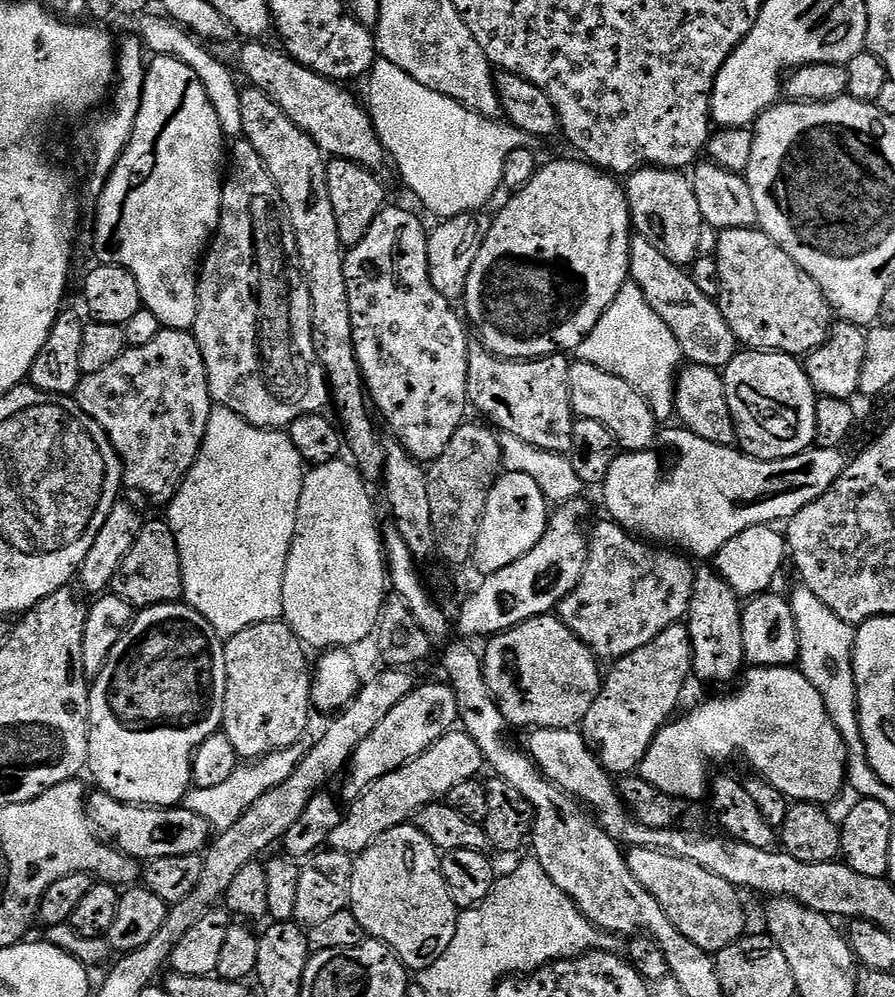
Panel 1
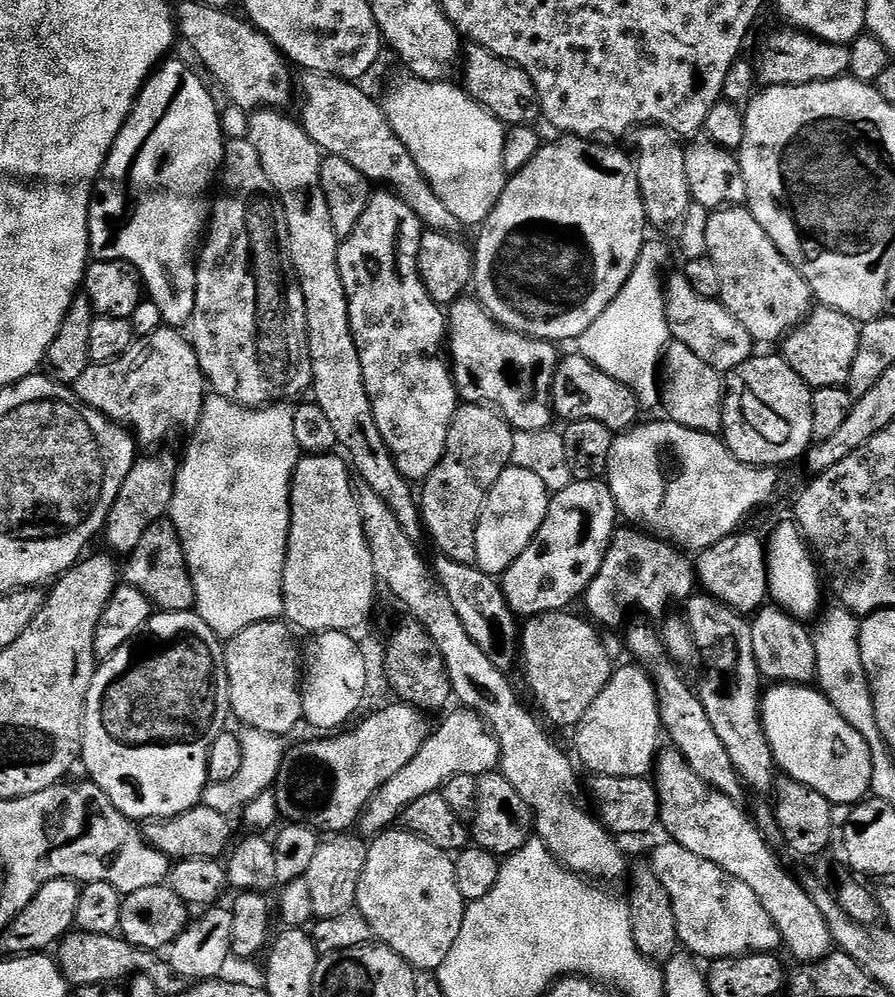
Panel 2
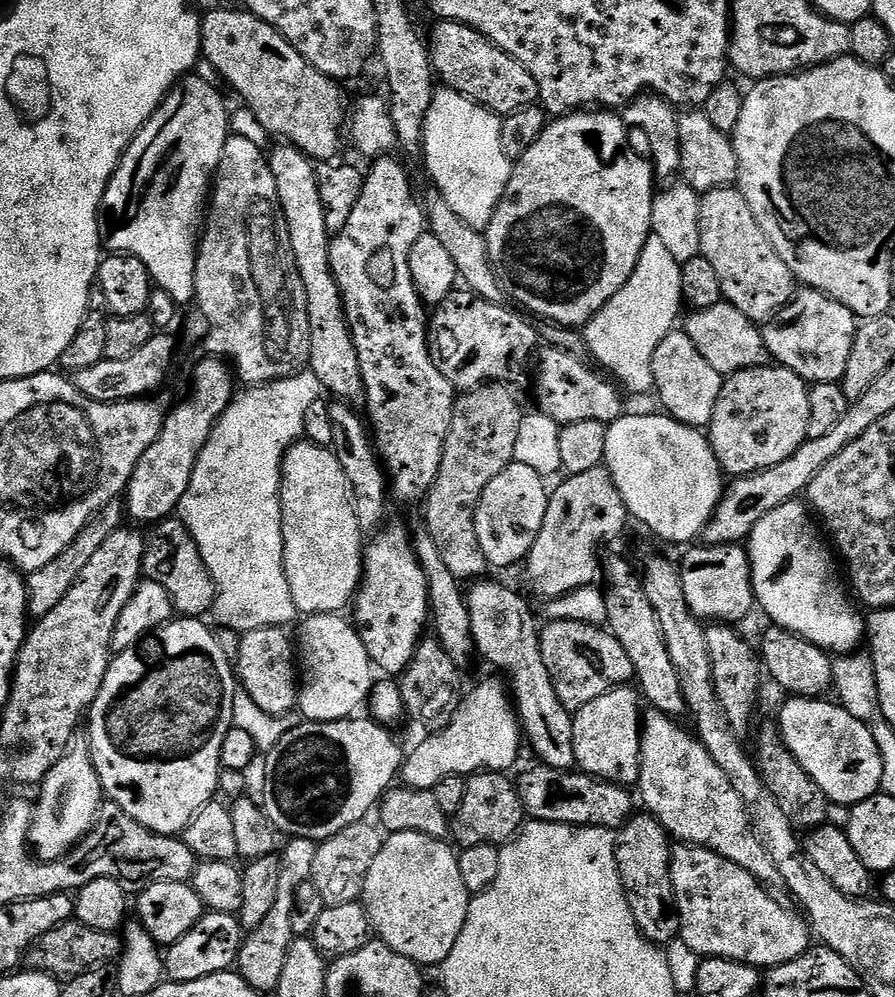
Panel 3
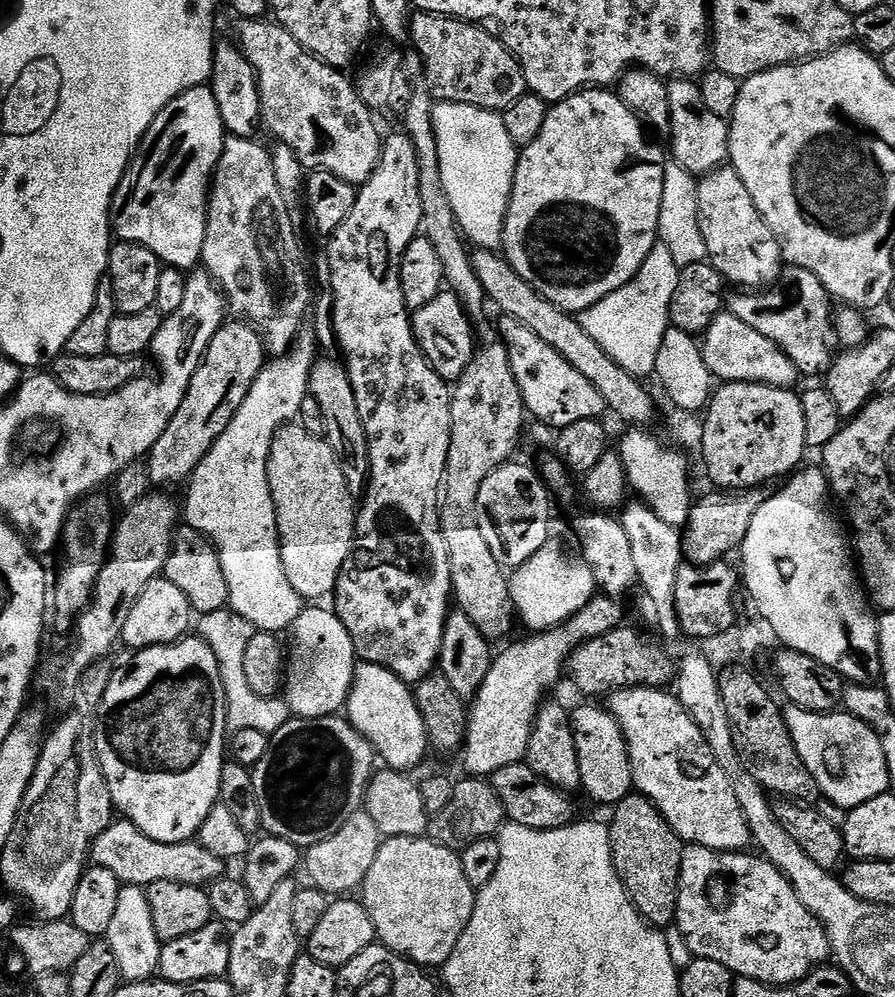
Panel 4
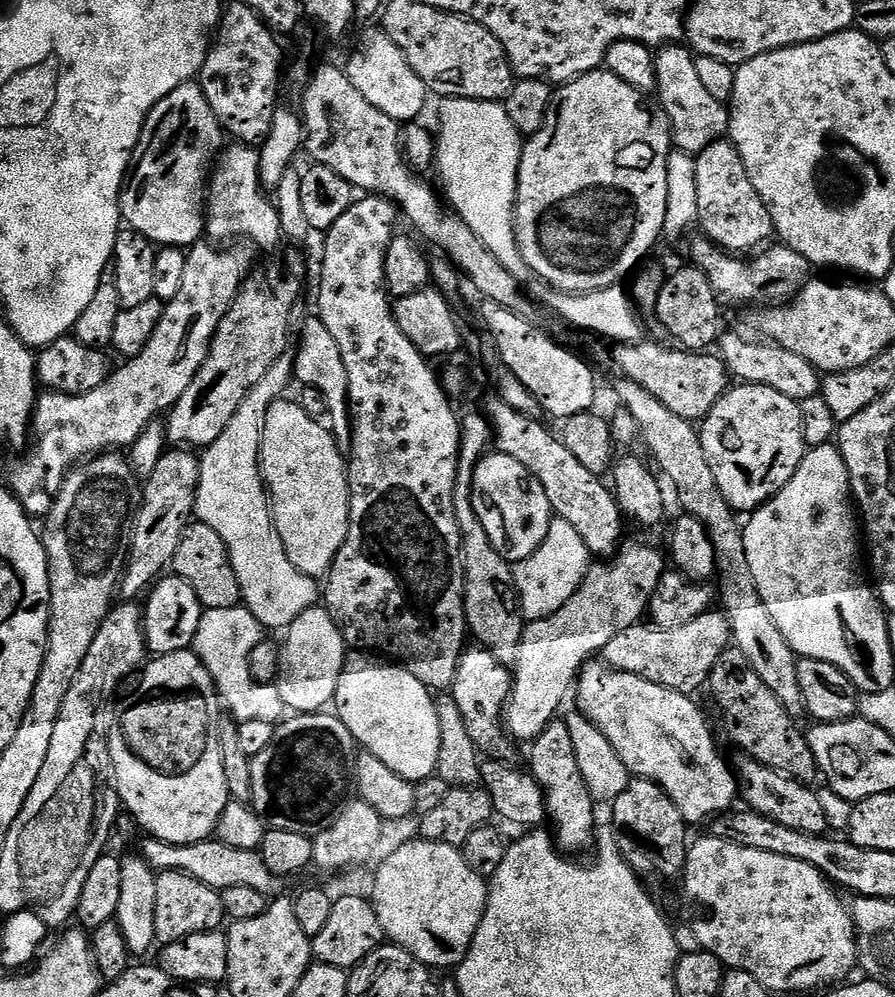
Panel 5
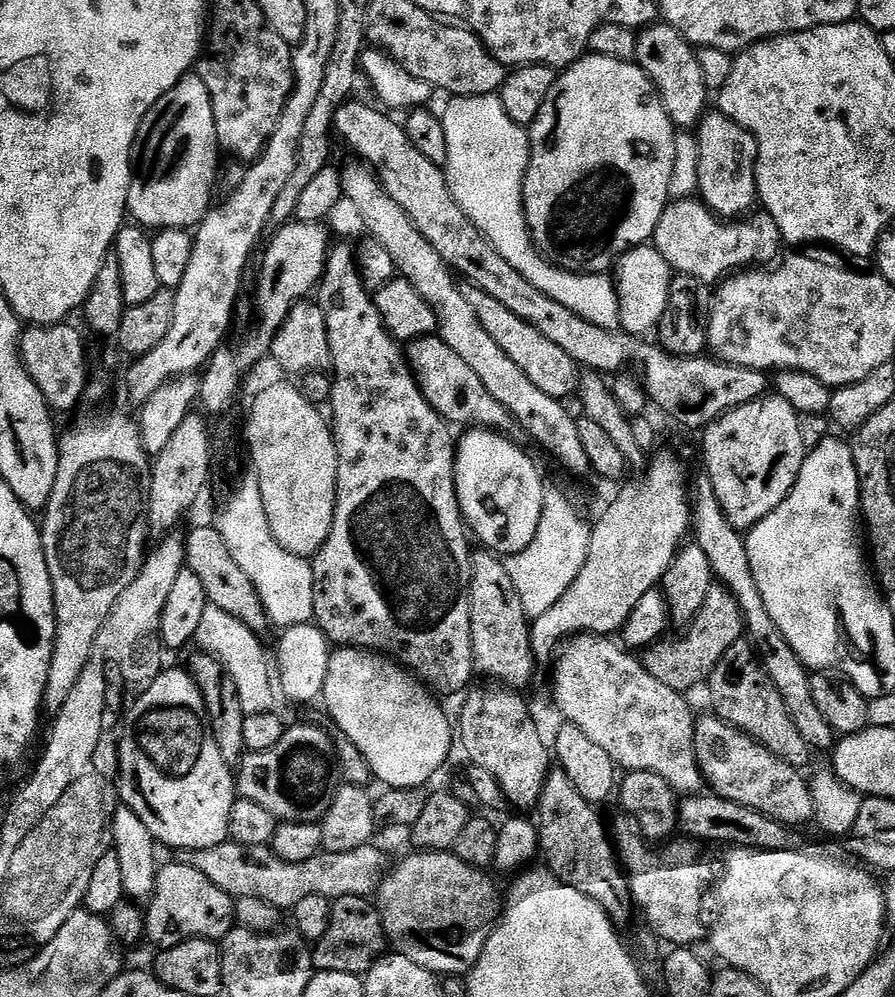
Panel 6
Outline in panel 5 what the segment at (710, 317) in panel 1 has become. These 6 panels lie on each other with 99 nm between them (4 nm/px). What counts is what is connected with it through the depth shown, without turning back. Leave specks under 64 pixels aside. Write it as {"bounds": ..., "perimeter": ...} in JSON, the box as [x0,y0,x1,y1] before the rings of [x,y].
{"bounds":[718,331,822,402],"perimeter":[[[725,331],[718,341],[718,355],[723,360],[724,365],[727,366],[729,373],[737,381],[746,384],[757,384],[758,386],[770,386],[774,390],[778,390],[778,394],[786,394],[786,398],[797,402],[821,395],[822,376],[821,373],[817,372],[815,366],[806,362],[806,358],[802,358],[798,354],[790,354],[790,350],[779,348],[777,344],[763,343],[759,344],[756,340],[747,340],[746,337],[739,336],[736,332]]]}

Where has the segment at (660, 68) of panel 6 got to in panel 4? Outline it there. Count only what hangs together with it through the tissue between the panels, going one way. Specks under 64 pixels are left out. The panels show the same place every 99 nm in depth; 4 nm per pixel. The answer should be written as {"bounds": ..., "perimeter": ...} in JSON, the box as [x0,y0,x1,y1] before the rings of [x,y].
{"bounds":[667,78,729,176],"perimeter":[[[672,78],[667,81],[667,85],[670,98],[670,133],[672,132],[671,159],[691,176],[705,176],[728,160],[729,121],[707,109],[706,102],[702,102],[700,85],[695,79]]]}

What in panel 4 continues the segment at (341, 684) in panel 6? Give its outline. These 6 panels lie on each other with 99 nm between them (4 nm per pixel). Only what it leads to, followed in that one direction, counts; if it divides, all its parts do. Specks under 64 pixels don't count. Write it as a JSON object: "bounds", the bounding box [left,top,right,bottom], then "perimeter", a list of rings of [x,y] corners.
{"bounds":[346,663,430,773],"perimeter":[[[361,663],[357,667],[348,695],[346,719],[370,741],[377,757],[398,772],[411,773],[411,768],[418,767],[424,755],[430,752],[426,726],[413,689],[380,664]]]}

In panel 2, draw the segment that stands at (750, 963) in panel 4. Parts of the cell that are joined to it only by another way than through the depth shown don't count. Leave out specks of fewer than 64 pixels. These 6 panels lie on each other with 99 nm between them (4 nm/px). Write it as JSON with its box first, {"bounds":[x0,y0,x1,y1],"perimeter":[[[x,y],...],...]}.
{"bounds":[650,843,781,962],"perimeter":[[[667,843],[657,846],[650,865],[669,891],[677,919],[679,943],[693,957],[705,956],[705,961],[711,962],[746,956],[750,952],[775,953],[776,947],[781,947],[778,926],[774,926],[766,906],[746,882],[680,844]]]}

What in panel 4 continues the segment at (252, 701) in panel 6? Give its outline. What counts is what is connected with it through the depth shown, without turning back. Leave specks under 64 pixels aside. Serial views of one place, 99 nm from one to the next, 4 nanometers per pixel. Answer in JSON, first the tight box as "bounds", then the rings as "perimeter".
{"bounds":[198,607,290,736],"perimeter":[[[227,607],[203,613],[199,617],[198,628],[199,624],[200,639],[208,643],[210,650],[214,650],[214,658],[218,658],[218,670],[222,674],[222,686],[226,690],[229,729],[253,728],[269,736],[275,735],[290,719],[287,703],[280,698],[254,694],[250,682],[246,682],[246,646],[250,646],[250,638],[256,636],[257,628]]]}

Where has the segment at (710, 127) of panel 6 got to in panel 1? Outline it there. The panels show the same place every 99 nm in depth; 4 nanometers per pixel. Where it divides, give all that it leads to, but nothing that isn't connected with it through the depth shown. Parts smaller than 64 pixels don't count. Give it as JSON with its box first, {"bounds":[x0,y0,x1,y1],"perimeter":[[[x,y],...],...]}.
{"bounds":[714,227,834,357],"perimeter":[[[759,227],[725,228],[716,240],[714,255],[718,262],[718,274],[722,278],[722,290],[718,303],[730,330],[745,349],[765,352],[785,352],[788,356],[807,357],[808,353],[822,346],[832,330],[834,313],[828,306],[822,289],[796,265]]]}

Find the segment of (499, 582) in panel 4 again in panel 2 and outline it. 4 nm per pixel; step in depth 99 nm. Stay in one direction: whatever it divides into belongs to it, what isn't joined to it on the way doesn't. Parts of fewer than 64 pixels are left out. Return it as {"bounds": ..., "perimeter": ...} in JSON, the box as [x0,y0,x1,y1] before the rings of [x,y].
{"bounds":[422,403,516,565],"perimeter":[[[461,403],[456,409],[456,417],[452,420],[450,434],[446,438],[446,450],[442,454],[442,462],[438,462],[438,466],[422,482],[424,488],[422,516],[424,512],[432,538],[443,555],[449,556],[460,564],[475,565],[478,522],[482,518],[484,503],[494,482],[498,482],[498,478],[502,478],[502,470],[506,470],[512,464],[516,435],[512,425],[499,408],[494,408],[491,404]]]}

